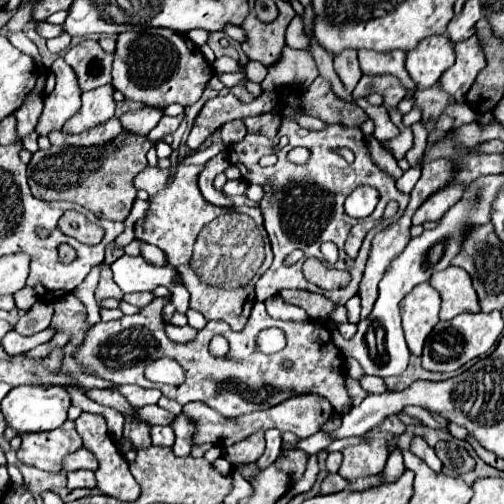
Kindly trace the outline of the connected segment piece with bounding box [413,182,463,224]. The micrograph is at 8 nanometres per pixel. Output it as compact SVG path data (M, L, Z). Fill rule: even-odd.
M451 182L451 186L437 190L419 206L419 210L413 216L413 224L423 224L427 220L439 220L463 194L463 186L457 182Z

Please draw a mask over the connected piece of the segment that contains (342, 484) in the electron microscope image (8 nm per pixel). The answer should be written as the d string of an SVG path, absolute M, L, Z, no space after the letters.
M329 474L323 482L321 482L321 492L319 494L331 494L331 492L339 492L347 488L347 480L341 478L339 474Z

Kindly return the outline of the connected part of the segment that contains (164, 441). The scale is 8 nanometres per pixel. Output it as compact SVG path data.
M153 426L151 428L151 438L155 446L167 446L171 448L175 442L175 432L171 426Z

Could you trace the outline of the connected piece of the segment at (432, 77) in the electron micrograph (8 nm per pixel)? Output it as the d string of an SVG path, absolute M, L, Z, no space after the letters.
M431 36L419 42L419 46L407 54L405 68L411 80L417 84L417 90L425 90L435 86L441 74L451 68L453 62L453 42L443 36Z

